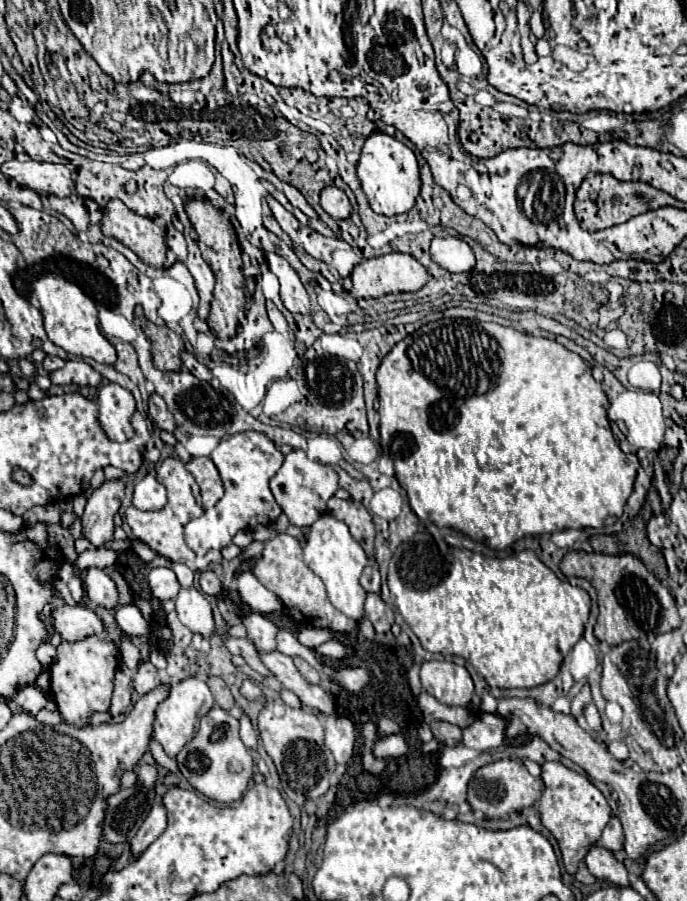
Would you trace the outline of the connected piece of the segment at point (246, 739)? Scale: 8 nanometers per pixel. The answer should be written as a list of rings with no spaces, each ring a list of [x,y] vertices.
[[[245,713],[239,719],[239,723],[241,723],[241,739],[243,739],[243,743],[249,749],[257,749],[257,733],[255,733],[255,729],[253,729],[253,725],[251,725],[251,721],[249,721],[249,717]]]

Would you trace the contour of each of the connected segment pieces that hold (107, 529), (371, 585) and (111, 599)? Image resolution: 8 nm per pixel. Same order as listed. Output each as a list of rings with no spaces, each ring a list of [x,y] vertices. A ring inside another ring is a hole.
[[[105,481],[89,497],[81,517],[81,533],[91,543],[91,549],[101,549],[109,539],[113,539],[113,515],[121,507],[123,487],[123,481]]]
[[[368,565],[362,573],[360,584],[367,593],[379,593],[381,590],[381,575],[378,567]]]
[[[89,567],[83,577],[83,587],[89,607],[105,607],[109,611],[117,609],[117,585],[103,569]]]

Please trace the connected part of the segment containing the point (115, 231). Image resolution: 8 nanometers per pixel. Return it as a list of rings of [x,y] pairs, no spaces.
[[[111,199],[107,203],[107,207],[103,209],[103,221],[101,221],[101,229],[107,237],[115,237],[117,241],[121,241],[125,247],[129,247],[133,253],[139,255],[139,259],[155,269],[163,269],[165,263],[165,253],[167,253],[167,245],[165,245],[165,231],[161,227],[157,227],[153,223],[153,219],[141,217],[137,213],[133,213],[129,207],[125,207],[119,199]]]

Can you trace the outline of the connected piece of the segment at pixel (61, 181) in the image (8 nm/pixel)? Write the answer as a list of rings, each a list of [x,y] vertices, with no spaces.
[[[11,159],[1,165],[1,173],[21,187],[29,187],[37,193],[51,193],[57,197],[67,197],[75,191],[73,173],[65,165],[55,163],[37,163],[37,161],[19,161]]]

